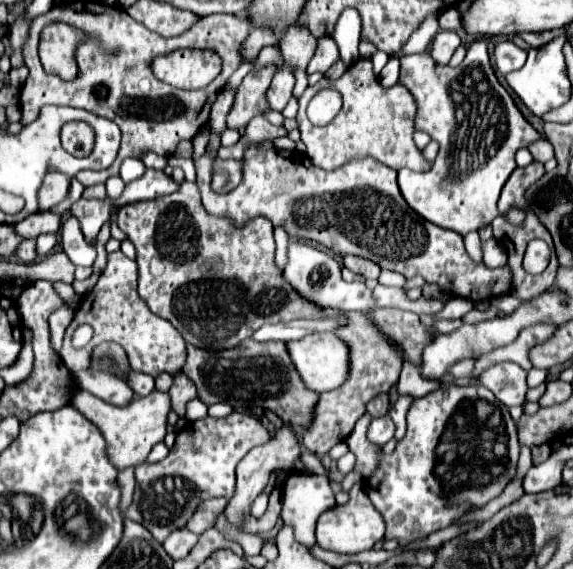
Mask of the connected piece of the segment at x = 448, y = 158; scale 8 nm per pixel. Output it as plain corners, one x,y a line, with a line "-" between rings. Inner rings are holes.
475,40
467,48
465,60
455,68
449,64
447,66
435,64
427,52
403,56
399,84
405,86
415,98
417,130
427,132
433,140
439,142
439,154
431,170
414,172
408,168
402,168
397,172
398,186
401,188
405,202
425,220
433,222
435,226
455,230
461,236
469,234
471,230
489,226
497,216
497,200
499,200
501,188
507,182
509,174
515,170
515,152
535,142
541,134
523,118
523,114
515,106
509,92
495,78
485,40

